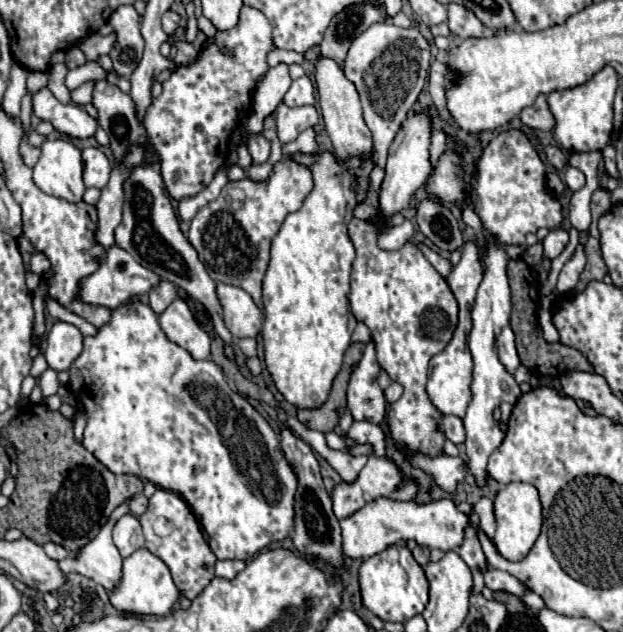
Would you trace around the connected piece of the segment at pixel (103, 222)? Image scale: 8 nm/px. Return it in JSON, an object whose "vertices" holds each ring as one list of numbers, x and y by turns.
{"vertices":[[133,148,127,154,125,164,113,166,109,184,101,190,101,198,97,202,97,230,95,230,95,242,101,244,105,250,115,246,115,228,121,224,121,206,123,206,123,182,129,176,131,166,139,164,143,160,143,150]]}

